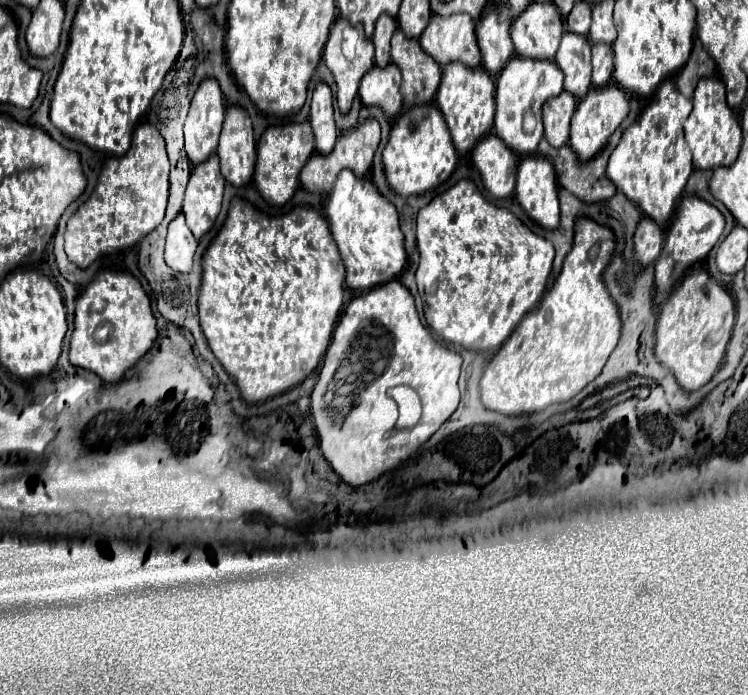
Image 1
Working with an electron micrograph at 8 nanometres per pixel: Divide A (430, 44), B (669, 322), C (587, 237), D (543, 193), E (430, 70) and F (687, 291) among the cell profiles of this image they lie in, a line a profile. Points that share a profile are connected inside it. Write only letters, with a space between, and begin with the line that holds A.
A
B F
C
D
E

